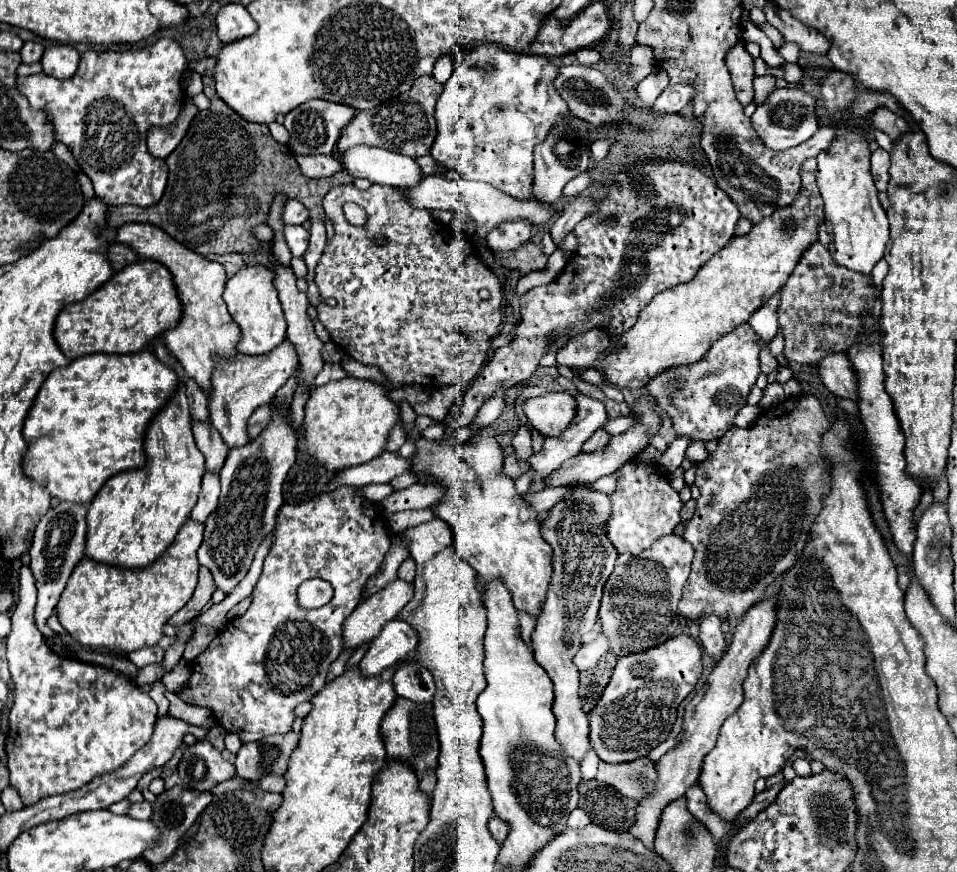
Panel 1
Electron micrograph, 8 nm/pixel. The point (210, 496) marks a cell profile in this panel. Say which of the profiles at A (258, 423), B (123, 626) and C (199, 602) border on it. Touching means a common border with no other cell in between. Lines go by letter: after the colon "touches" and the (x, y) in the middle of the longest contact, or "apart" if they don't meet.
A: apart
B: touches (196, 522)
C: apart

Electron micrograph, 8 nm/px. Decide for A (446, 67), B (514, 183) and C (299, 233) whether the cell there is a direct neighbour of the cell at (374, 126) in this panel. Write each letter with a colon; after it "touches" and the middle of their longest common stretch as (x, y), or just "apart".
A: touches (437, 79)
B: touches (436, 120)
C: apart

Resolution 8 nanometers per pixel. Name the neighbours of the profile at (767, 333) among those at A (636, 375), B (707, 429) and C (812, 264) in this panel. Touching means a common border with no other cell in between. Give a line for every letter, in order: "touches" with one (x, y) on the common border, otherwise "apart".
A: touches (762, 306)
B: touches (755, 334)
C: touches (776, 311)

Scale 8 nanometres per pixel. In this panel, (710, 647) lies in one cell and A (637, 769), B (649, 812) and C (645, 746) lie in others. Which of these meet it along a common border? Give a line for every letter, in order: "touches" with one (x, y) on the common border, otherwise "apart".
A: apart
B: touches (725, 650)
C: touches (699, 644)

